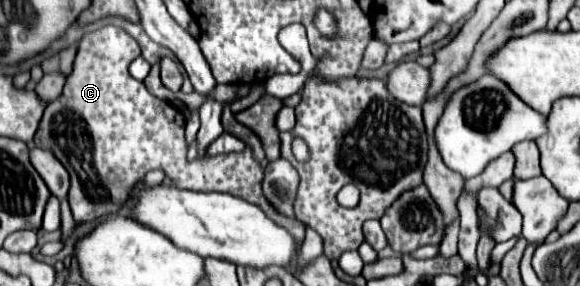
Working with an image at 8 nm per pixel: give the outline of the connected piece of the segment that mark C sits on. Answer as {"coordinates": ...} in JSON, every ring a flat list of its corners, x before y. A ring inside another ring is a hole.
{"coordinates":[[104,27,84,35,64,93,44,109,44,117,36,131,36,147,52,151,70,173,68,201,74,219,82,223,118,213,134,183,144,179,148,171,162,169,180,189,222,191,262,207,274,223,296,239,298,257,304,225,298,219,286,219,270,209,260,187,264,173,260,165,254,163,250,149,246,147,244,153,206,157,190,163,186,159,184,115,168,101,150,95,146,85,128,73,132,55,140,55,140,47,118,27]]}

